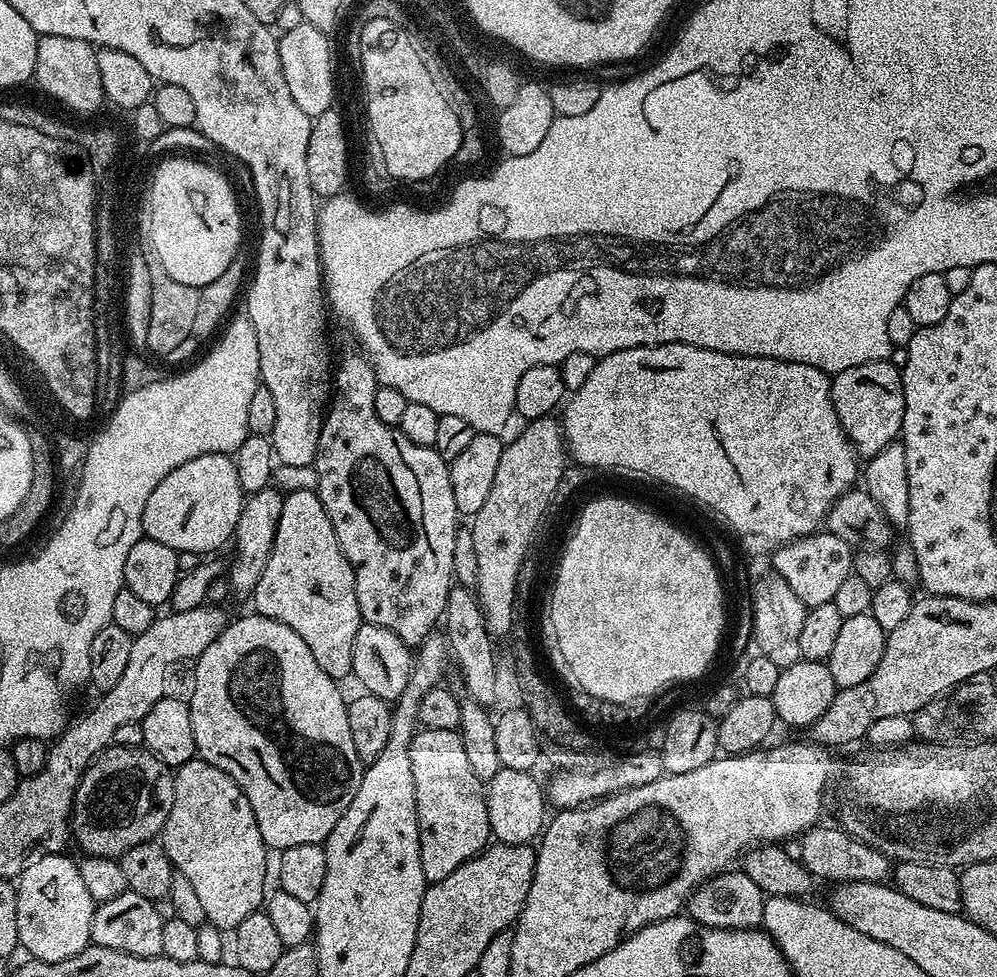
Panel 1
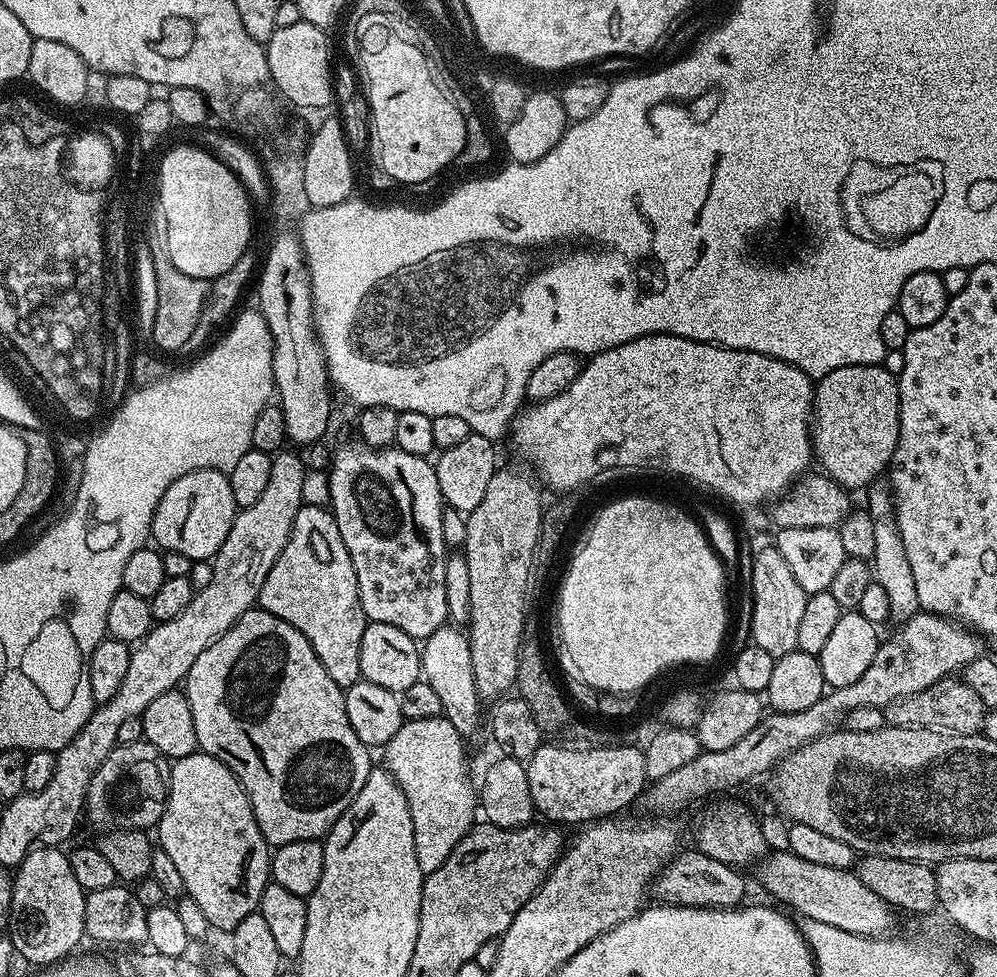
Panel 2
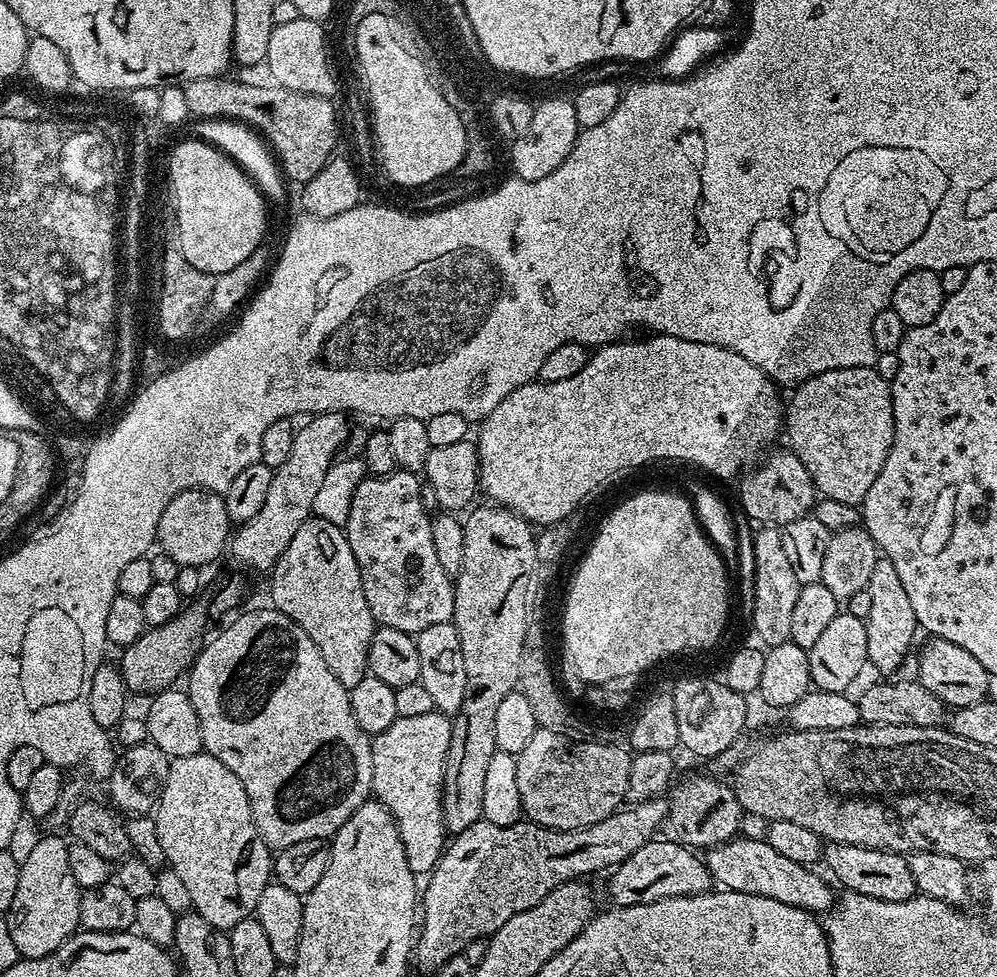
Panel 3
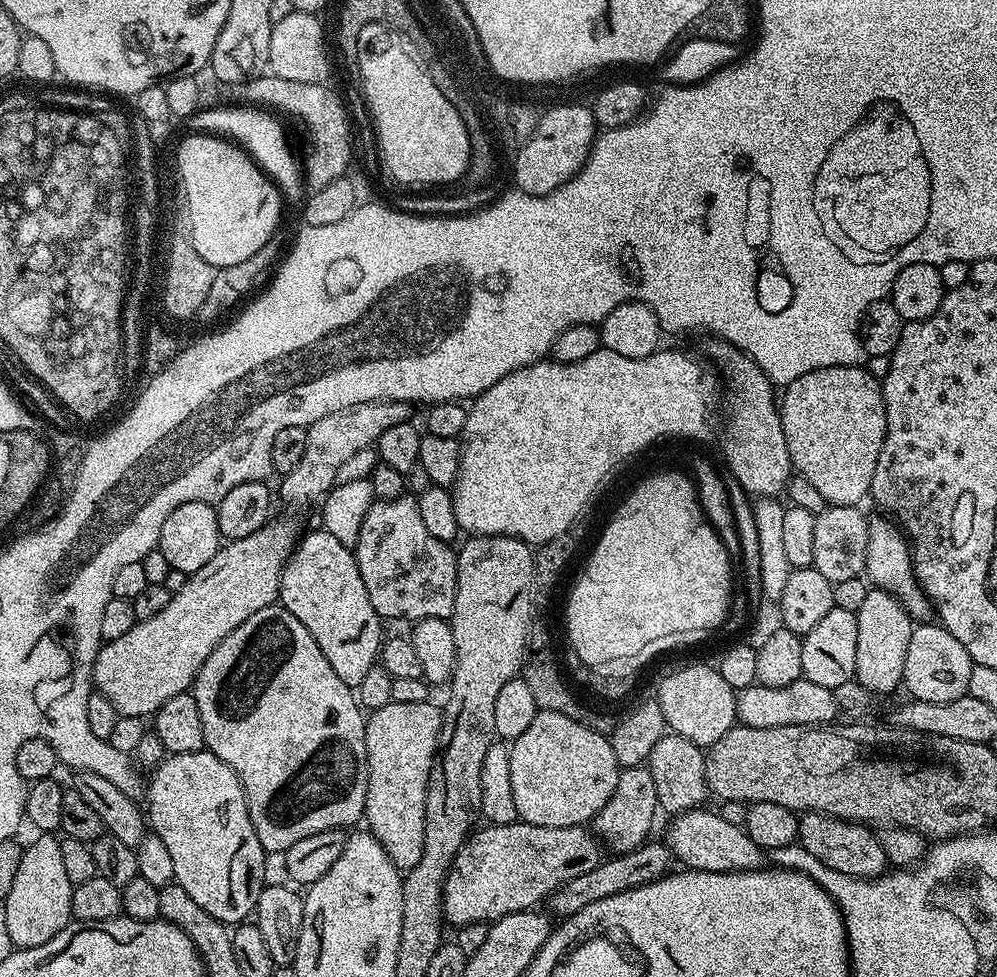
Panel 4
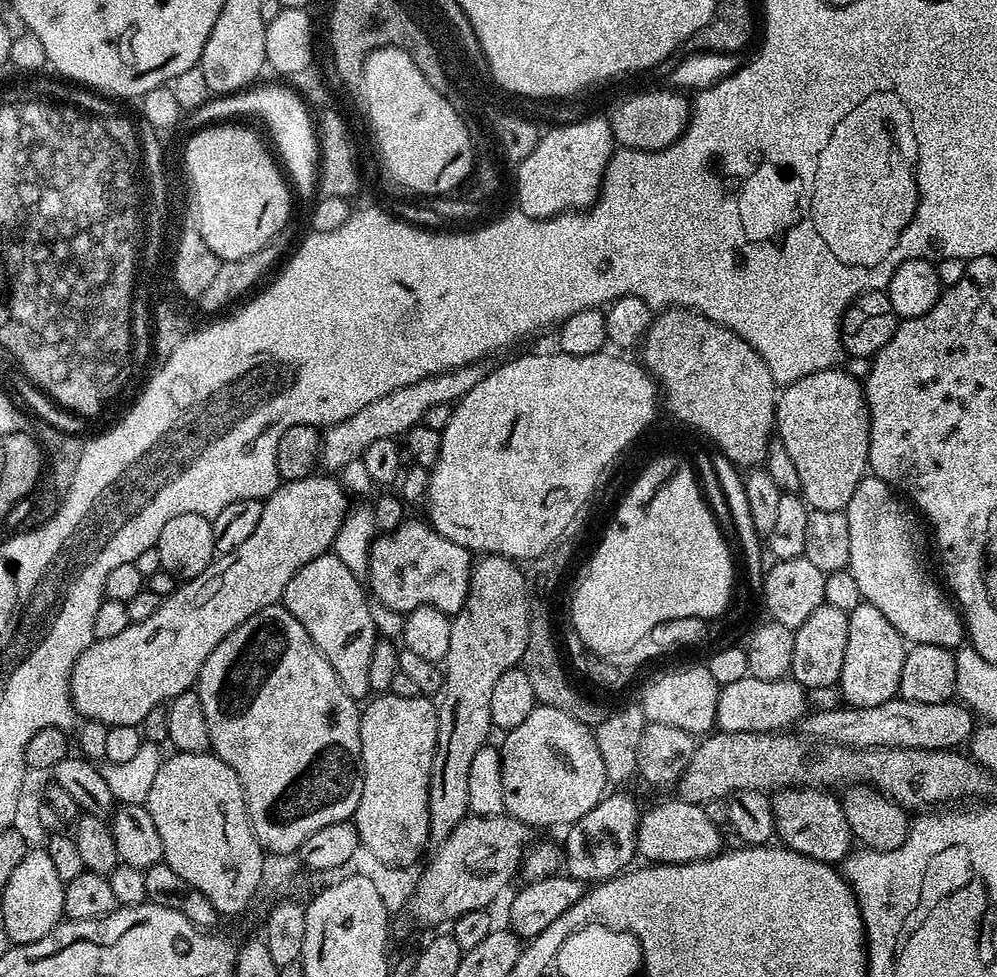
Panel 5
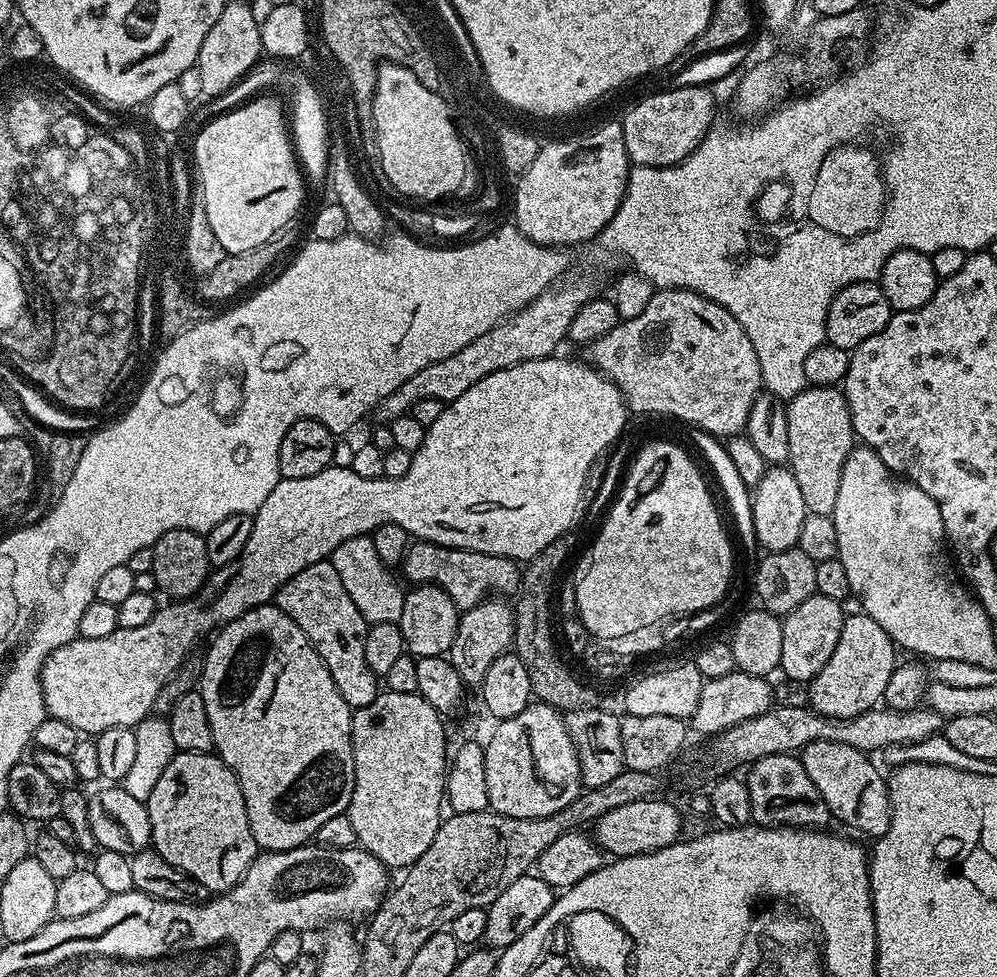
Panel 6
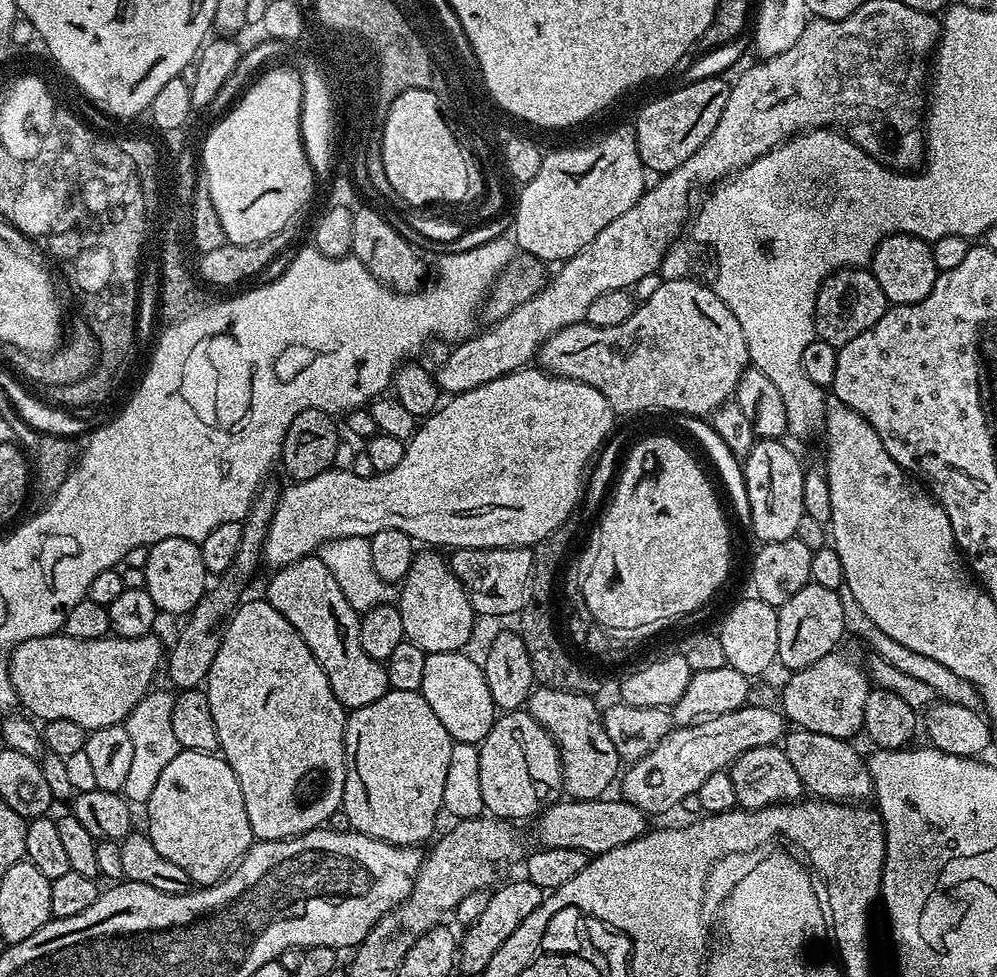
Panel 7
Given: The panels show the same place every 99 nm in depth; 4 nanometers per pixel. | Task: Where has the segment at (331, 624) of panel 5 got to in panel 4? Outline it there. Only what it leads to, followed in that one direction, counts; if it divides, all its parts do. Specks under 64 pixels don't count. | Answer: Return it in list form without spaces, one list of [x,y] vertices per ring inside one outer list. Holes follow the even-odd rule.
[[[317,530],[299,537],[280,575],[278,600],[310,630],[314,642],[318,642],[318,650],[326,654],[326,662],[334,666],[334,674],[348,688],[356,689],[367,672],[377,667],[382,647],[382,617],[374,610],[370,594],[366,594],[366,582],[362,582],[353,549],[338,542],[334,534]]]

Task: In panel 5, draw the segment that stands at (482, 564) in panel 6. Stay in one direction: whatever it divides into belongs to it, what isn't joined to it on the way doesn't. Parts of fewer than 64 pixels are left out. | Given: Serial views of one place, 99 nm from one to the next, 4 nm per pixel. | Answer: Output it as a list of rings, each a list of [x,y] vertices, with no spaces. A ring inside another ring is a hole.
[[[405,519],[404,523],[396,527],[394,531],[377,535],[370,550],[370,566],[366,577],[367,587],[370,589],[375,603],[384,604],[395,612],[407,614],[425,604],[442,610],[450,617],[456,616],[458,610],[462,610],[462,606],[466,602],[474,563],[473,553],[469,552],[467,548],[458,546],[458,542],[450,542],[450,538],[442,538],[442,534],[435,532],[431,524],[423,519],[420,520]]]

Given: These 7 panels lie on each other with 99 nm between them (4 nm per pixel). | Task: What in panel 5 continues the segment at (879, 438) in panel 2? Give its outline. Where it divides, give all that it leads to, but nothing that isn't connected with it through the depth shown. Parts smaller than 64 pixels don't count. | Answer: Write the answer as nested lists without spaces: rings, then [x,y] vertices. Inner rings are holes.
[[[837,366],[806,374],[806,378],[798,378],[798,382],[787,385],[776,397],[774,432],[778,442],[786,446],[786,454],[790,454],[798,469],[799,495],[809,509],[845,511],[850,498],[854,498],[854,490],[858,490],[869,471],[870,422],[868,403],[864,400],[864,385],[842,369]]]

